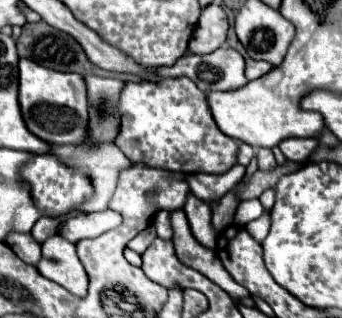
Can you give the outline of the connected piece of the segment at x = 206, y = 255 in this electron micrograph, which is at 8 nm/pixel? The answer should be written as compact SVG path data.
M170 210L170 224L172 224L172 230L174 230L176 256L184 266L194 268L200 274L204 274L206 278L210 278L230 298L234 298L234 300L248 298L248 290L232 280L232 276L226 272L226 268L218 260L216 252L210 250L210 248L204 248L202 244L196 244L184 210Z

